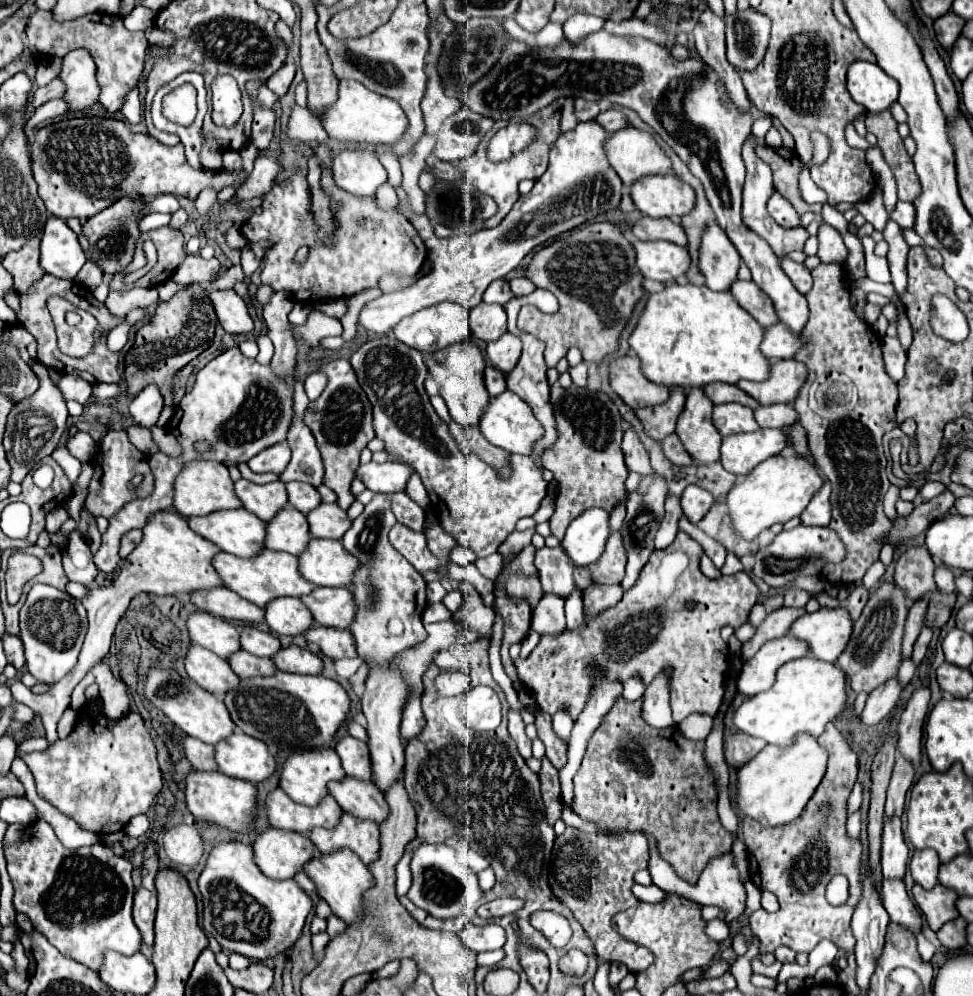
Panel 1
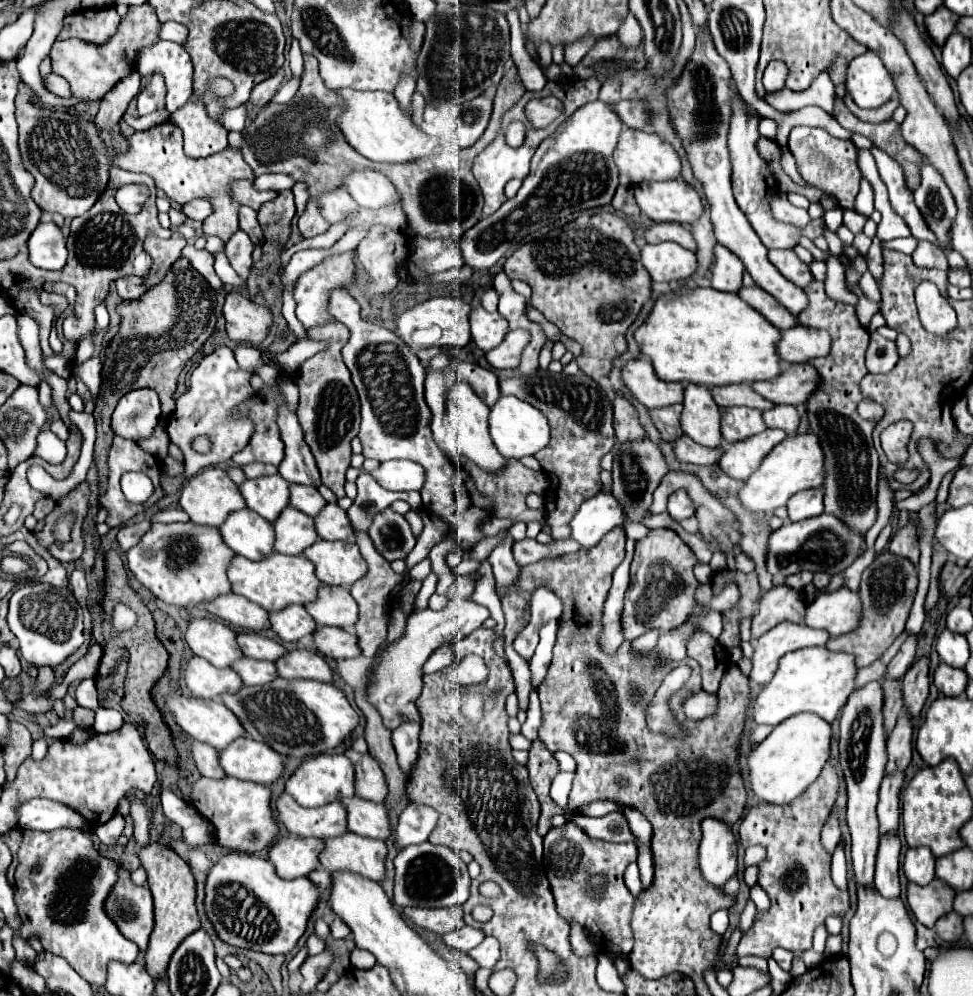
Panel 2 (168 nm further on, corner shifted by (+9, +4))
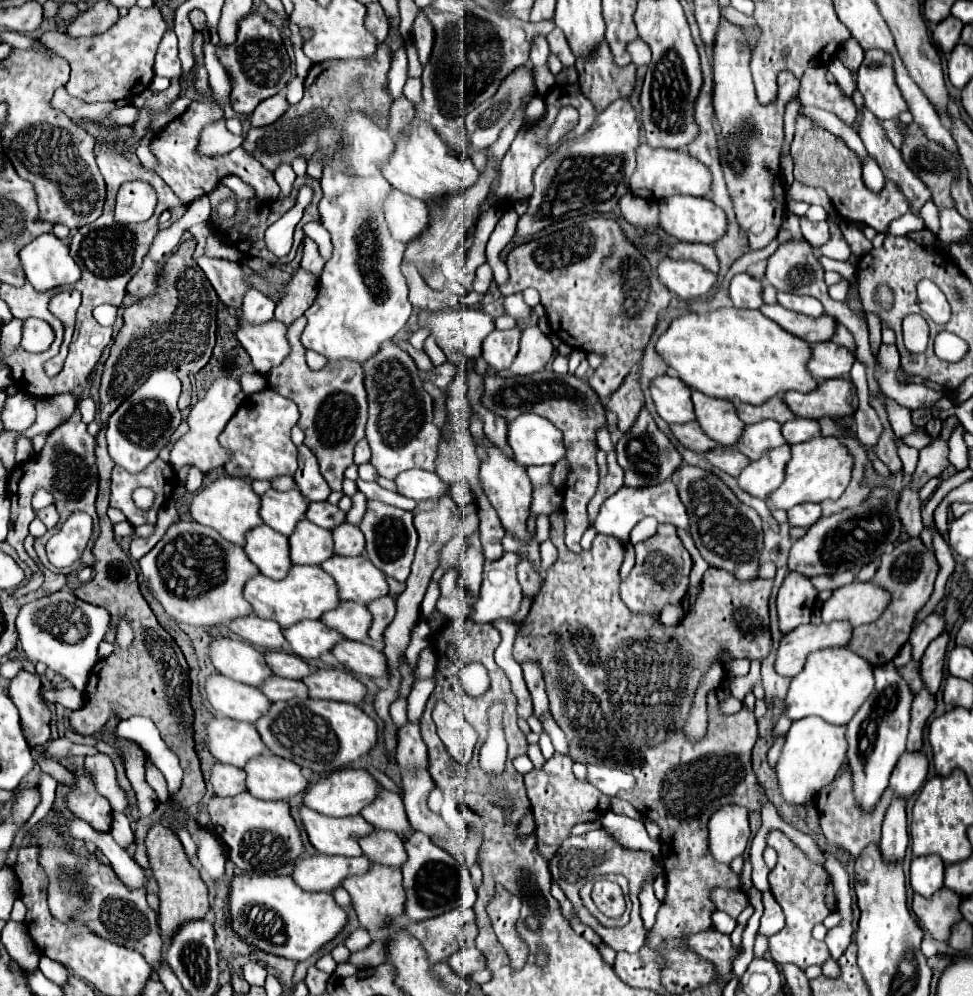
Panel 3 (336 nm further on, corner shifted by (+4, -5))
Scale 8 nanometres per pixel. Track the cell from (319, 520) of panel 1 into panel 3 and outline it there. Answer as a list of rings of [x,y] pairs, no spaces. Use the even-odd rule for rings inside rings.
[[[344,522],[332,530],[332,536],[334,536],[336,554],[340,554],[340,556],[360,556],[362,554],[364,534],[360,532],[360,528]]]

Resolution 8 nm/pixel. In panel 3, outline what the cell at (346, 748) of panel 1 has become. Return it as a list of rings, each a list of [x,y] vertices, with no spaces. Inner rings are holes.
[[[380,788],[376,800],[360,812],[372,826],[382,830],[394,830],[396,834],[406,834],[410,830],[410,822],[404,812],[402,796]]]

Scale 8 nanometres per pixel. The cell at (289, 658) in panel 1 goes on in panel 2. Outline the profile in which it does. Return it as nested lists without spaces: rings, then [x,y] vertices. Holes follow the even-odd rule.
[[[307,649],[289,651],[275,665],[277,665],[279,677],[283,679],[313,679],[313,681],[333,683],[331,667],[315,651],[307,651]]]

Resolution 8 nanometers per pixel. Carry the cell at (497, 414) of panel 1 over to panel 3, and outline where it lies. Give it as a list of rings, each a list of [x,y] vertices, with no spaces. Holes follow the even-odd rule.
[[[520,414],[508,424],[508,444],[522,466],[556,464],[566,452],[562,432],[536,414]]]

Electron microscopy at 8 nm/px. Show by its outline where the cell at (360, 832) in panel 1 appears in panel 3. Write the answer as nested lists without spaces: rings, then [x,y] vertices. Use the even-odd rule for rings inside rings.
[[[370,862],[370,870],[366,874],[356,874],[342,880],[342,888],[352,898],[352,906],[358,914],[362,928],[370,934],[378,934],[380,926],[386,926],[390,918],[400,918],[404,908],[404,888],[402,888],[402,872],[394,870],[394,866],[378,866],[378,862]]]

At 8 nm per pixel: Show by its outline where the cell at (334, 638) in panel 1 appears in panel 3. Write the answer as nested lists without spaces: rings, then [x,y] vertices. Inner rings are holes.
[[[342,640],[330,652],[350,672],[370,676],[370,678],[386,676],[386,658],[370,644],[356,642],[356,640]]]

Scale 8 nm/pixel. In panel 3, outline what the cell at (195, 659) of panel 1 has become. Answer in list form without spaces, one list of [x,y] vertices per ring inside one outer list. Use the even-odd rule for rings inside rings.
[[[222,674],[206,678],[204,694],[216,712],[244,722],[256,722],[270,706],[270,700],[258,688],[234,682]]]

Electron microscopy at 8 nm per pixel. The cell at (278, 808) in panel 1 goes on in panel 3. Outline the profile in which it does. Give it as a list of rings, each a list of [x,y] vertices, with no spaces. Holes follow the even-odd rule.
[[[306,806],[300,808],[300,820],[308,834],[310,844],[320,854],[338,854],[338,856],[362,856],[358,838],[370,834],[374,828],[362,816],[330,818]]]

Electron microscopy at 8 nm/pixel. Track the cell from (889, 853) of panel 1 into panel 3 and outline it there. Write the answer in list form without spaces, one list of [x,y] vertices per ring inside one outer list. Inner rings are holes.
[[[904,752],[890,776],[888,788],[892,790],[894,798],[908,800],[926,780],[926,772],[928,772],[928,760],[922,752],[914,754]]]

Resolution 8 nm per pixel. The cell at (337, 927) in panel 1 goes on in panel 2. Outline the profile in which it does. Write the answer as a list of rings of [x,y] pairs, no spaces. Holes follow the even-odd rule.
[[[335,917],[335,921],[331,923],[331,937],[333,939],[347,939],[351,935],[351,931],[347,929],[347,925],[343,921],[339,921],[339,917]]]

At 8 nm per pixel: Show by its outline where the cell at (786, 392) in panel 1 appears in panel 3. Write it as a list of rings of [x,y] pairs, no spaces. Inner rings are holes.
[[[824,380],[812,392],[786,392],[784,402],[800,418],[848,416],[856,410],[856,388],[846,380]]]

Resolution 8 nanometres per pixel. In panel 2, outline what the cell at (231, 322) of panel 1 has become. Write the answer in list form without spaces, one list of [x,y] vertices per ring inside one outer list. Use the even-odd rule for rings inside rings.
[[[239,291],[225,297],[223,317],[227,321],[227,335],[235,343],[249,343],[259,347],[273,327],[273,313],[267,305],[257,305]]]

